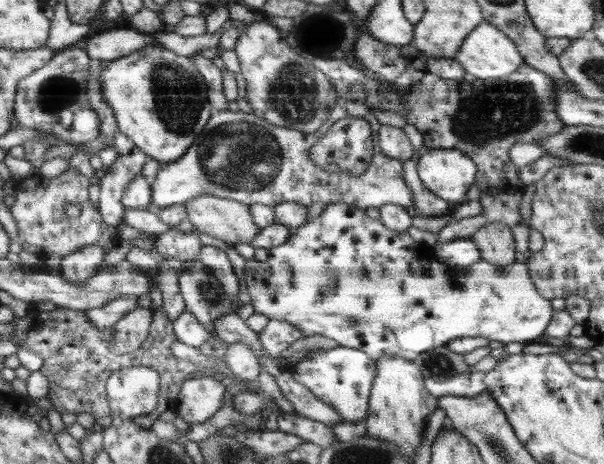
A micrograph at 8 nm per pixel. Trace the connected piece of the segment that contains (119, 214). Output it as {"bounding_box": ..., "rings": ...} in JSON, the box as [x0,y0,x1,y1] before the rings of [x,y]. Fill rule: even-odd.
{"bounding_box":[95,132,149,227],"rings":[[[118,132],[115,138],[113,146],[117,152],[116,161],[108,167],[109,174],[95,180],[100,187],[97,211],[102,221],[110,227],[117,227],[123,223],[125,208],[121,205],[121,198],[124,188],[134,176],[141,173],[142,166],[149,158],[126,135]]]}

